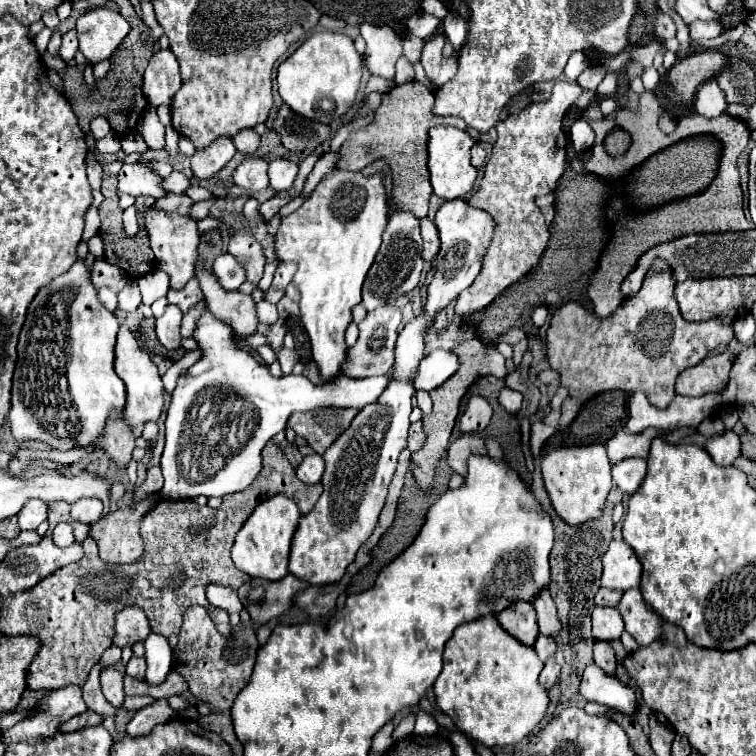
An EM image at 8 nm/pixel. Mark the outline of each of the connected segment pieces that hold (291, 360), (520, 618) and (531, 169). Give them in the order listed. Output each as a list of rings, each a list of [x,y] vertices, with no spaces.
[[[283,347],[283,349],[279,351],[279,355],[277,355],[277,361],[281,363],[281,371],[283,371],[283,375],[287,377],[287,375],[293,373],[293,367],[295,367],[295,363],[299,361],[299,357],[297,357],[295,351],[287,351],[287,349]]]
[[[517,601],[513,607],[505,609],[501,615],[497,615],[497,621],[519,643],[533,647],[533,643],[537,641],[537,635],[539,635],[537,615],[529,603]]]
[[[561,81],[553,87],[553,93],[545,99],[545,103],[531,103],[521,113],[497,123],[499,137],[485,163],[485,175],[479,189],[469,197],[473,207],[489,211],[493,223],[497,223],[497,231],[493,233],[477,279],[457,297],[455,315],[469,317],[483,311],[507,287],[523,279],[539,265],[539,259],[549,243],[549,227],[545,225],[535,199],[541,197],[541,193],[553,193],[565,171],[567,137],[563,131],[563,117],[581,93],[583,89],[577,83]]]

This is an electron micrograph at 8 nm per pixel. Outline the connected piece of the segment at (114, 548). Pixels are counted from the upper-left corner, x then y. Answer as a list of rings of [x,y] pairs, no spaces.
[[[151,497],[135,503],[133,507],[117,509],[91,525],[91,537],[99,545],[99,557],[105,563],[133,563],[143,553],[143,541],[139,537],[139,523],[143,515],[153,509]]]

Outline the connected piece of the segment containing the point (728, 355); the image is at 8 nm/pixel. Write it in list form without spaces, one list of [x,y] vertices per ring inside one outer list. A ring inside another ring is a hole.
[[[731,351],[703,359],[699,365],[685,369],[677,377],[675,391],[687,397],[699,397],[705,393],[721,391],[727,385],[729,371],[733,367],[733,359],[735,355]]]

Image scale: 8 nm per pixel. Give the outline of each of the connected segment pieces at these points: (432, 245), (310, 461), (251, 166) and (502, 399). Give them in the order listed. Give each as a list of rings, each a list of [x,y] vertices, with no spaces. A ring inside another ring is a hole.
[[[427,217],[421,221],[421,237],[423,237],[423,253],[421,255],[425,261],[433,261],[435,255],[439,253],[439,235],[437,235],[433,221],[429,221]]]
[[[307,455],[301,465],[297,467],[297,477],[305,483],[305,485],[315,485],[321,481],[321,475],[325,471],[325,461],[321,455]]]
[[[245,157],[233,171],[233,183],[247,191],[249,195],[261,193],[269,187],[267,167],[269,161],[265,157]]]
[[[509,387],[501,389],[501,393],[499,393],[499,405],[509,413],[517,413],[521,409],[521,399],[523,399],[523,395]]]

